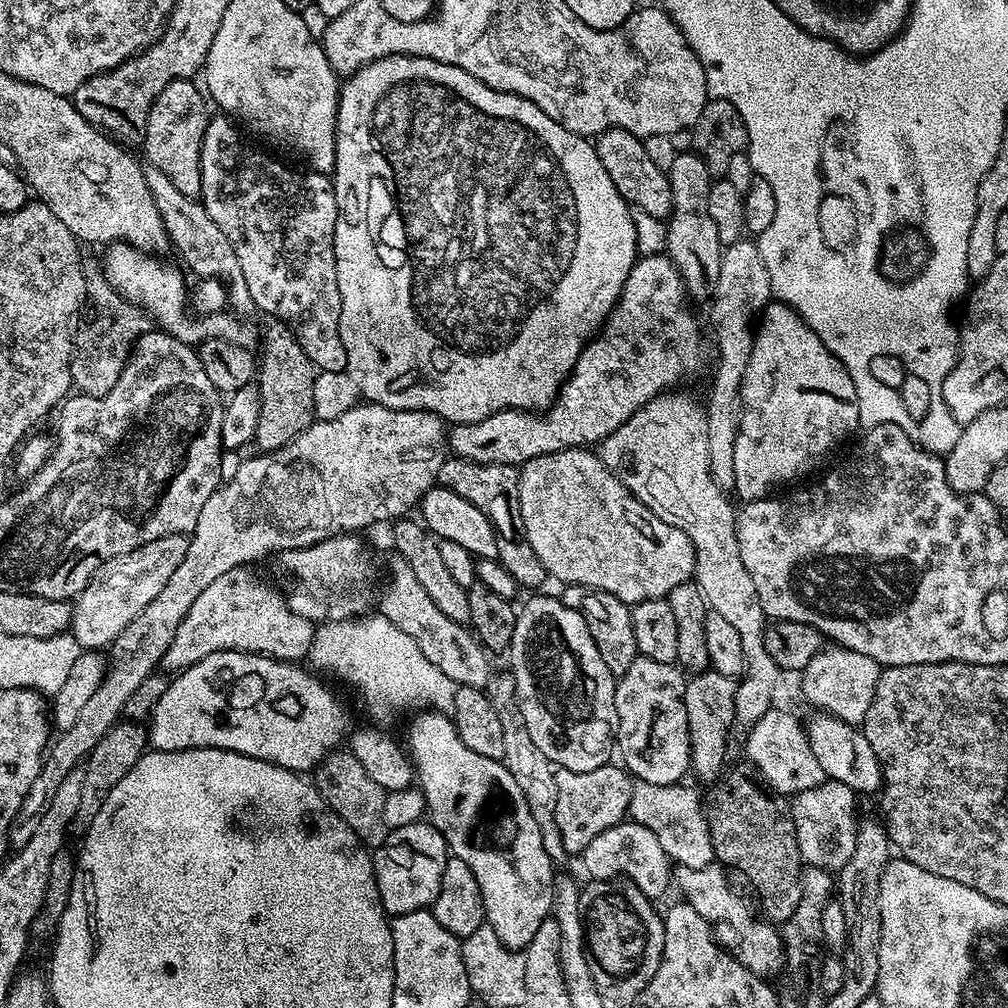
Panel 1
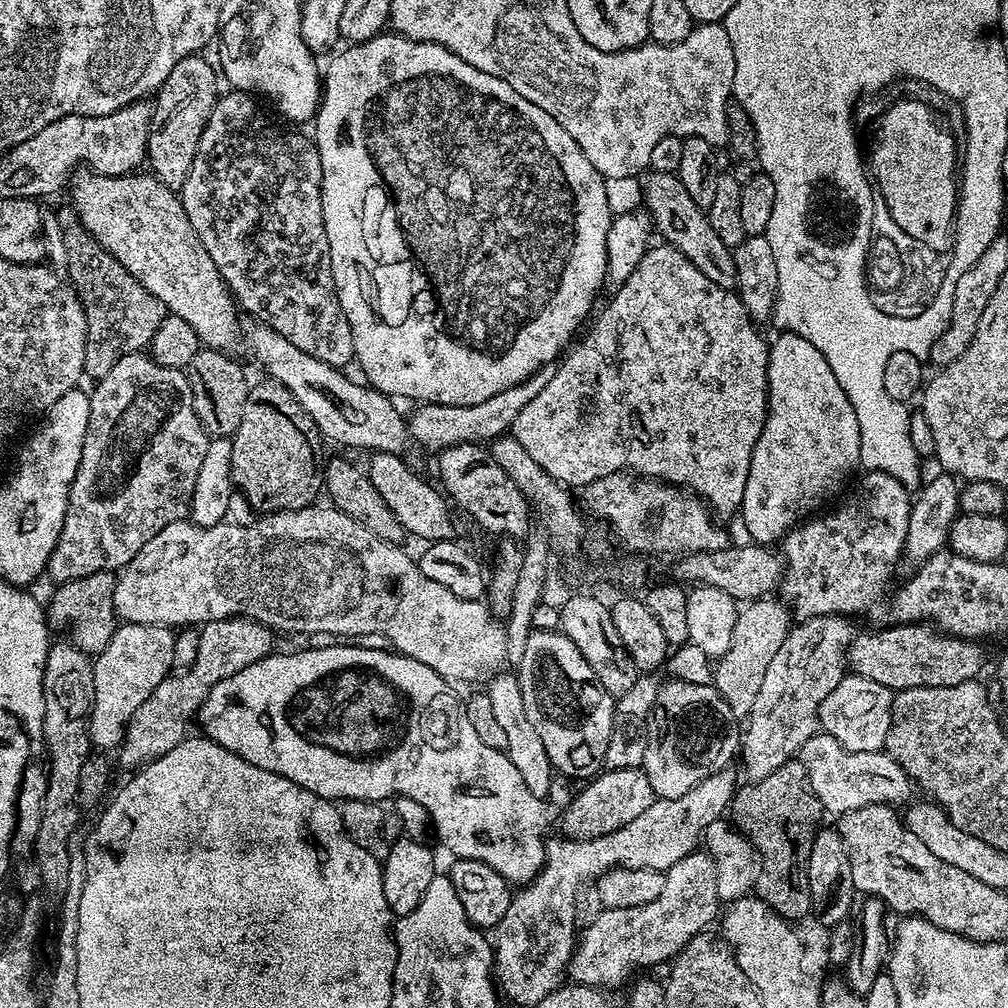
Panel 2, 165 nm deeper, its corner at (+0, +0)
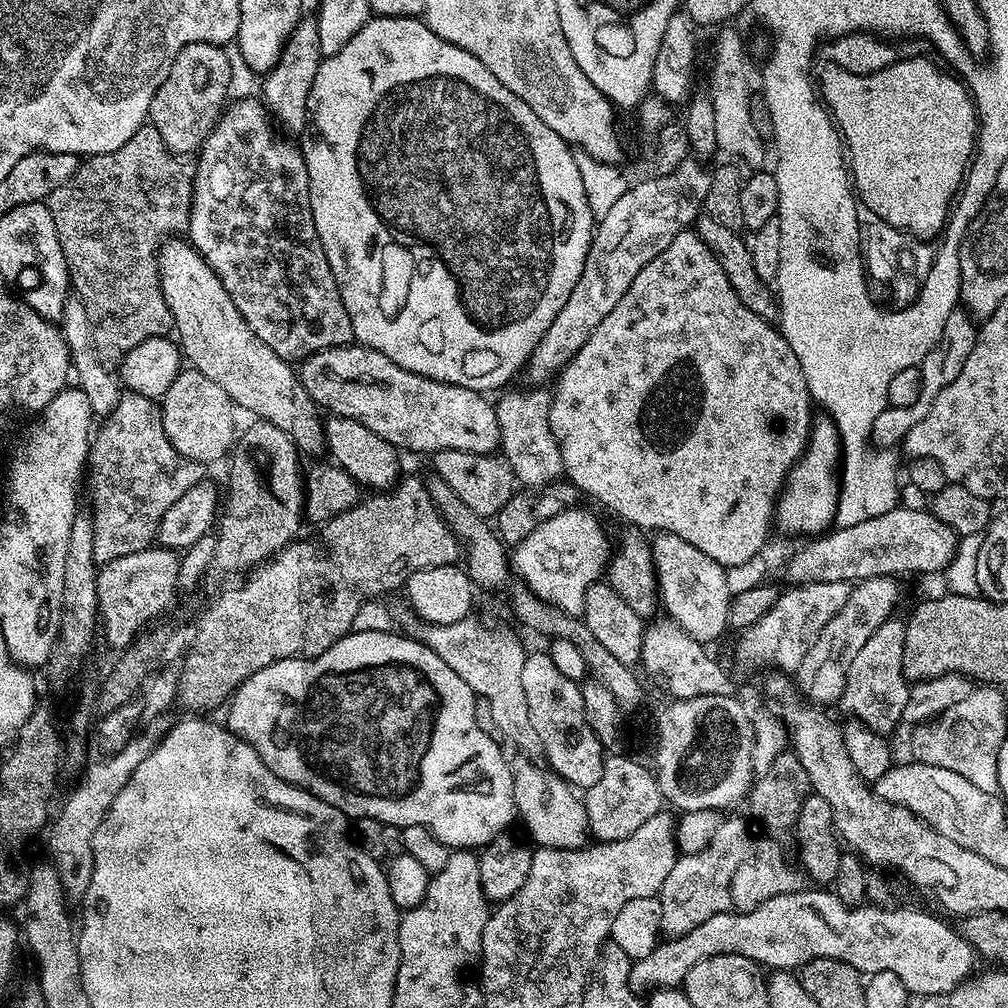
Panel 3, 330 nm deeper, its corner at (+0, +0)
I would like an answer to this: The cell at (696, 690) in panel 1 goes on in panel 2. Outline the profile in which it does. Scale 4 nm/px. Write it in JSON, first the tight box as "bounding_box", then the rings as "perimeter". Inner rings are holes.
{"bounding_box":[712,598,792,702],"perimeter":[[[761,598],[751,601],[737,613],[733,641],[730,642],[726,654],[719,657],[714,668],[712,683],[720,692],[720,696],[729,702],[737,702],[736,700],[751,702],[757,697],[768,663],[791,630],[792,618],[788,610],[783,603],[773,600]]]}

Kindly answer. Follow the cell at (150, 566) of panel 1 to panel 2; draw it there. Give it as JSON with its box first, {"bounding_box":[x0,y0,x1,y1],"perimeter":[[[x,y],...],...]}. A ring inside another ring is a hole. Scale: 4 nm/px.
{"bounding_box":[114,506,507,682],"perimeter":[[[309,506],[306,508],[299,508],[297,512],[274,512],[271,514],[264,514],[259,517],[260,521],[257,524],[230,524],[230,522],[223,522],[220,524],[212,525],[209,528],[200,528],[199,525],[192,522],[191,519],[185,518],[183,520],[175,520],[170,522],[170,526],[166,526],[158,534],[154,534],[154,538],[150,538],[150,542],[146,542],[142,546],[142,550],[138,550],[138,554],[130,563],[125,564],[119,575],[116,576],[116,585],[114,586],[114,610],[117,617],[121,621],[129,624],[163,624],[165,626],[203,626],[214,622],[215,620],[225,620],[231,616],[246,616],[250,620],[257,620],[259,624],[265,624],[268,628],[272,629],[273,633],[281,634],[288,632],[305,632],[306,634],[318,634],[319,631],[325,634],[338,635],[341,638],[356,638],[352,636],[385,636],[389,640],[391,647],[402,656],[409,656],[418,662],[422,662],[426,666],[430,666],[435,672],[442,677],[442,679],[449,682],[457,682],[456,680],[481,680],[487,681],[493,674],[501,671],[505,667],[507,650],[507,634],[505,632],[505,625],[499,619],[492,615],[489,611],[487,603],[483,599],[478,600],[463,600],[458,598],[458,594],[450,594],[450,590],[446,590],[446,586],[438,586],[438,582],[430,582],[430,578],[426,578],[426,574],[422,574],[419,563],[415,559],[412,560],[403,551],[405,550],[401,545],[391,544],[382,538],[378,538],[370,530],[366,530],[366,526],[362,526],[362,522],[354,522],[354,518],[350,518],[350,514],[342,514],[338,509],[325,506]]]}

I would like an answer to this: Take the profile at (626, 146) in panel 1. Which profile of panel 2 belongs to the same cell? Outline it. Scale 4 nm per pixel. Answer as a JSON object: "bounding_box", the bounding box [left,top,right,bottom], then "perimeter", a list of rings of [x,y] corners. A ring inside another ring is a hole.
{"bounding_box":[643,171,735,290],"perimeter":[[[649,171],[643,180],[643,207],[651,216],[652,227],[660,236],[659,239],[690,258],[690,262],[694,262],[694,266],[698,266],[698,270],[702,270],[702,274],[710,278],[710,282],[718,282],[718,286],[729,290],[735,289],[733,249],[728,248],[722,238],[718,238],[718,233],[710,226],[707,211],[700,208],[694,198],[690,198],[690,193],[686,191],[686,186],[682,186],[679,175],[674,172]]]}

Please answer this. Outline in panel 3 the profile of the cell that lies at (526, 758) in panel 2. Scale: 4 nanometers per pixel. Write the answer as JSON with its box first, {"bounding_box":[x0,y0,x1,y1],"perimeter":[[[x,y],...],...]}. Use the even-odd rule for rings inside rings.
{"bounding_box":[511,758,590,850],"perimeter":[[[520,758],[517,764],[511,765],[512,781],[514,782],[514,802],[516,803],[516,816],[528,827],[532,835],[531,843],[542,848],[561,848],[562,850],[574,850],[583,848],[589,843],[590,833],[588,830],[588,819],[584,809],[584,801],[578,795],[577,789],[567,784],[558,773],[543,763],[532,758]]]}

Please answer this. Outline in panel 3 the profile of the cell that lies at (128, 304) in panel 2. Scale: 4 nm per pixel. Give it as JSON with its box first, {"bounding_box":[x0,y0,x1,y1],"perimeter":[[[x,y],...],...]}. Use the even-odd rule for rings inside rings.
{"bounding_box":[46,126,195,365],"perimeter":[[[145,126],[131,136],[130,142],[118,146],[118,150],[87,157],[80,169],[48,196],[46,203],[66,258],[70,288],[85,304],[94,343],[104,365],[119,365],[140,342],[168,336],[173,331],[170,306],[166,306],[160,285],[158,257],[160,245],[188,227],[195,177],[193,161],[171,152],[166,142],[162,142],[162,134],[156,128]]]}

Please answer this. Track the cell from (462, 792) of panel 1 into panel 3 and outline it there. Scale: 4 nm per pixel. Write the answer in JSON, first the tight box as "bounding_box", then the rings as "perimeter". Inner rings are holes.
{"bounding_box":[227,631,516,850],"perimeter":[[[399,631],[391,632],[349,632],[330,650],[322,654],[302,660],[283,660],[274,662],[254,674],[250,674],[232,693],[227,701],[227,727],[231,728],[235,736],[240,736],[254,750],[258,750],[260,757],[286,782],[322,798],[322,802],[330,802],[330,806],[337,808],[343,816],[361,820],[362,818],[378,818],[384,825],[392,825],[402,829],[410,826],[428,827],[442,843],[452,850],[479,850],[489,844],[494,837],[505,835],[508,828],[514,824],[516,803],[514,802],[514,782],[509,761],[504,761],[500,748],[493,737],[487,736],[478,726],[476,717],[476,693],[419,640],[413,640],[407,634]]]}

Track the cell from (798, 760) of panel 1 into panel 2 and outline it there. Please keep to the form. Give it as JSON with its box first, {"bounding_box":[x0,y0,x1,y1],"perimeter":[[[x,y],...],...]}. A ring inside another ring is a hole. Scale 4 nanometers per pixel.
{"bounding_box":[798,734,913,814],"perimeter":[[[817,734],[800,747],[798,759],[805,766],[808,787],[818,798],[825,813],[843,814],[875,804],[904,806],[913,799],[912,780],[894,762],[894,758],[888,756],[887,751],[852,753],[844,749],[832,736]]]}

